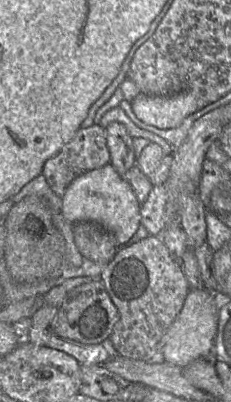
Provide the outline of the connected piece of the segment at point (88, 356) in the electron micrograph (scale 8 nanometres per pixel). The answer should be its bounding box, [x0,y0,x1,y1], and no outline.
[45,335,118,366]

